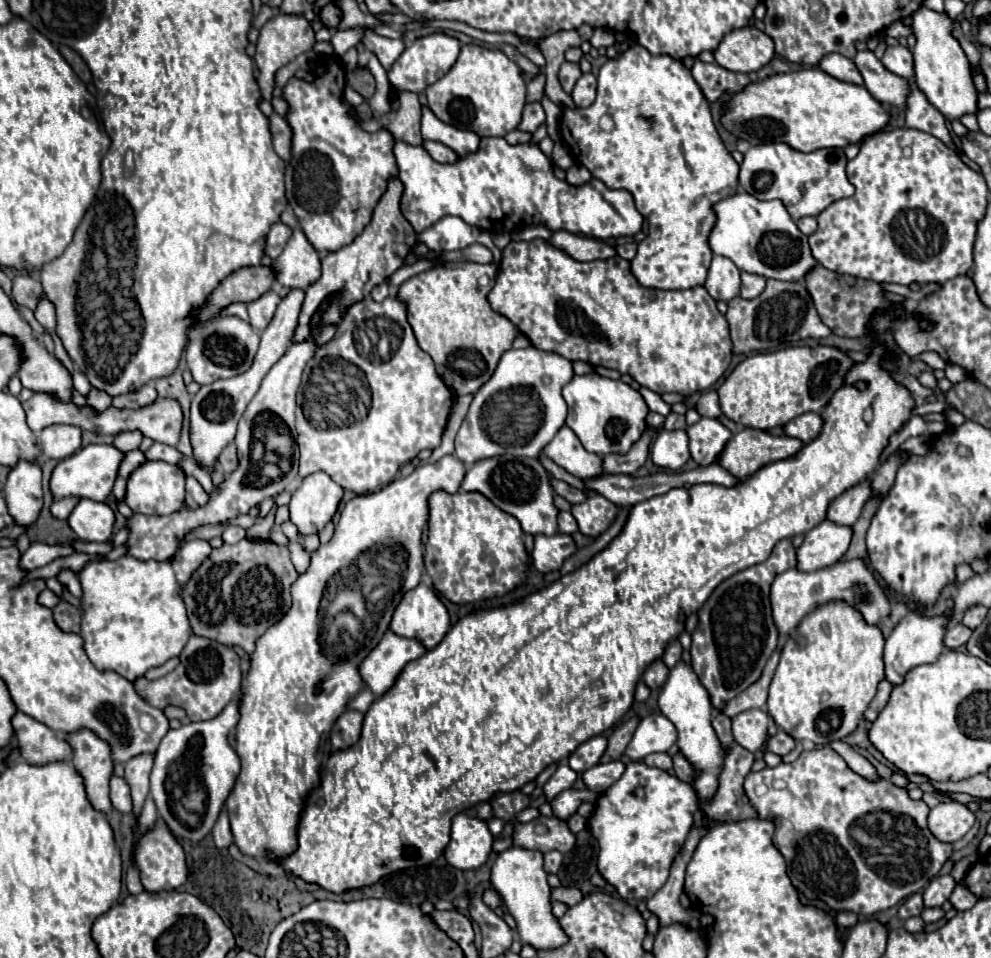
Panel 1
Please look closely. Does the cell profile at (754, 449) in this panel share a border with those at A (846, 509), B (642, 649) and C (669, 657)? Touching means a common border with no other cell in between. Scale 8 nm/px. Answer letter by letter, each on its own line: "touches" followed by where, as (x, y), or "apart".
A: apart
B: touches (772, 462)
C: apart

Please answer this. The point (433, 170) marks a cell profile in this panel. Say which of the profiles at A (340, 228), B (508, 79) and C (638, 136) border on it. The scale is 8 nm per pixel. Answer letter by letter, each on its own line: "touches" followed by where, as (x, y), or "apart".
A: touches (394, 158)
B: touches (492, 136)
C: touches (625, 190)

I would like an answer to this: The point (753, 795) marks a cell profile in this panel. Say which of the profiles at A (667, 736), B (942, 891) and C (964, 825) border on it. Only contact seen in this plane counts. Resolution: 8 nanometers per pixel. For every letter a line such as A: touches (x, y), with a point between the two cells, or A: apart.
A: apart
B: touches (930, 880)
C: touches (933, 833)

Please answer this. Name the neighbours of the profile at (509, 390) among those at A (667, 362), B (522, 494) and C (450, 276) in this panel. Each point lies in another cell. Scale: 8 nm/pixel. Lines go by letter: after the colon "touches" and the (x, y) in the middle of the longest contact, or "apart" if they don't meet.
A: touches (552, 352)
B: touches (503, 454)
C: touches (494, 370)

